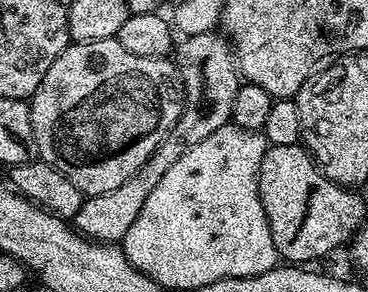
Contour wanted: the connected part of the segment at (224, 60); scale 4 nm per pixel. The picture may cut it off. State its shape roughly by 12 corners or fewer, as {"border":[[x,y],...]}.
{"border":[[218,30],[182,36],[182,112],[116,190],[83,199],[88,240],[125,241],[148,194],[192,146],[231,123],[240,73]]}

